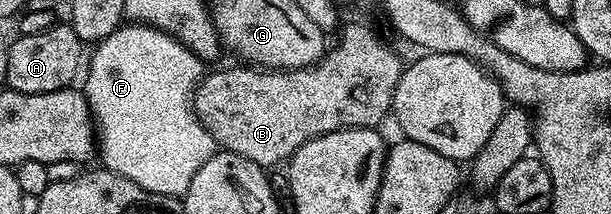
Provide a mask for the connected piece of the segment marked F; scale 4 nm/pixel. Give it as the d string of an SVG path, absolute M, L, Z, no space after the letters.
M122 24L104 40L92 47L87 69L83 74L83 93L93 114L95 133L99 143L100 165L115 172L147 192L181 198L191 184L195 172L211 160L218 149L211 132L197 118L193 110L192 93L206 73L206 63L195 56L178 38L152 24Z

